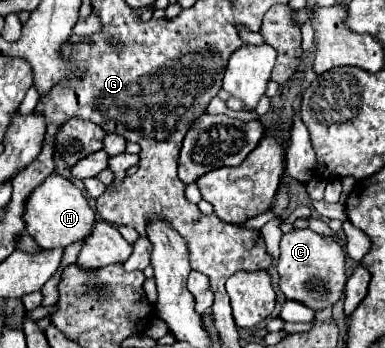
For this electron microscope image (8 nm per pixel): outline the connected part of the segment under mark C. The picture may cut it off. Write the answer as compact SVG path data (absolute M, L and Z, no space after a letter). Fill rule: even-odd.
M310 228L292 230L288 234L282 234L280 262L278 262L280 290L284 292L288 300L298 300L310 306L312 310L320 310L330 304L336 304L348 280L344 272L344 258L346 254L334 238L320 236L312 232Z

